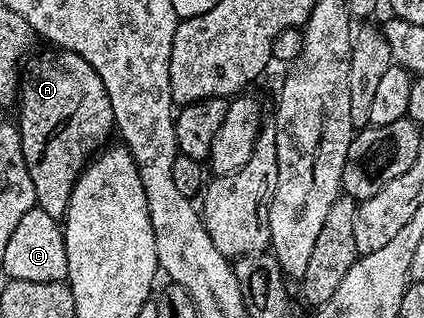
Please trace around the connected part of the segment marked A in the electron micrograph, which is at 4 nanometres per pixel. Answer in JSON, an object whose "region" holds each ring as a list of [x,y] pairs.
{"region":[[[51,52],[29,56],[19,70],[18,128],[22,156],[34,183],[36,204],[46,215],[60,219],[68,211],[76,180],[90,158],[109,144],[114,118],[98,71],[76,53]]]}

